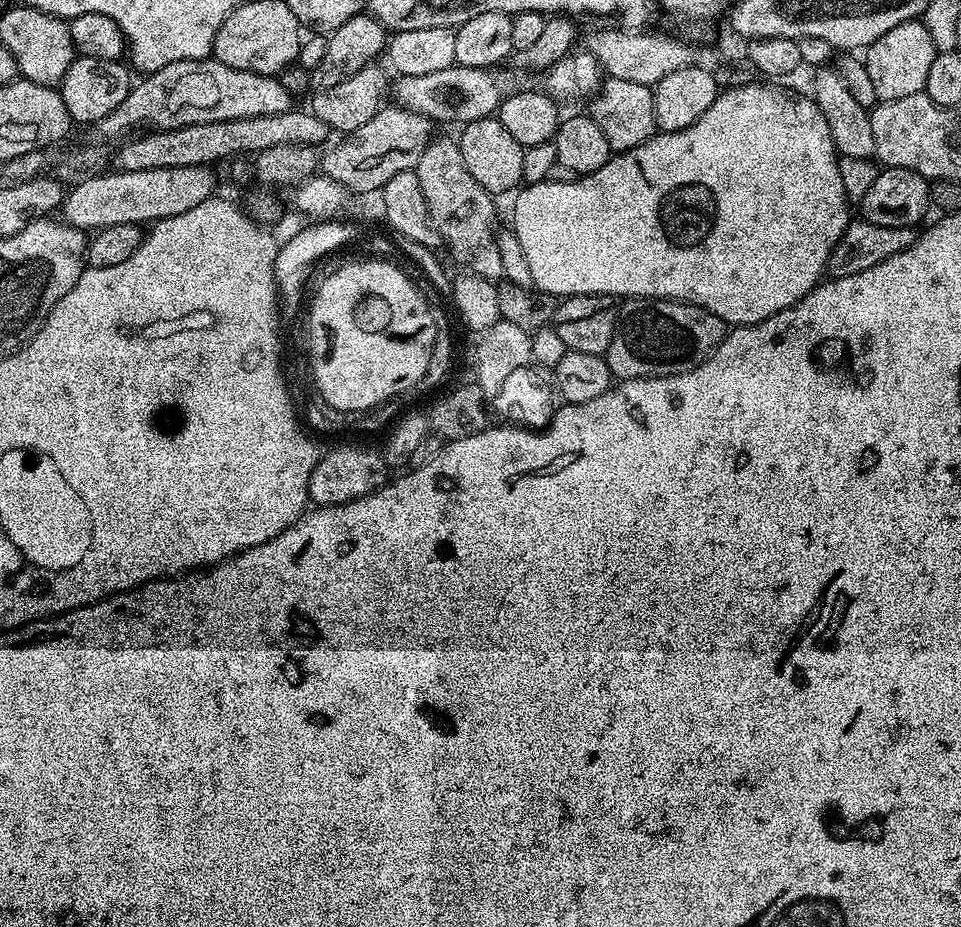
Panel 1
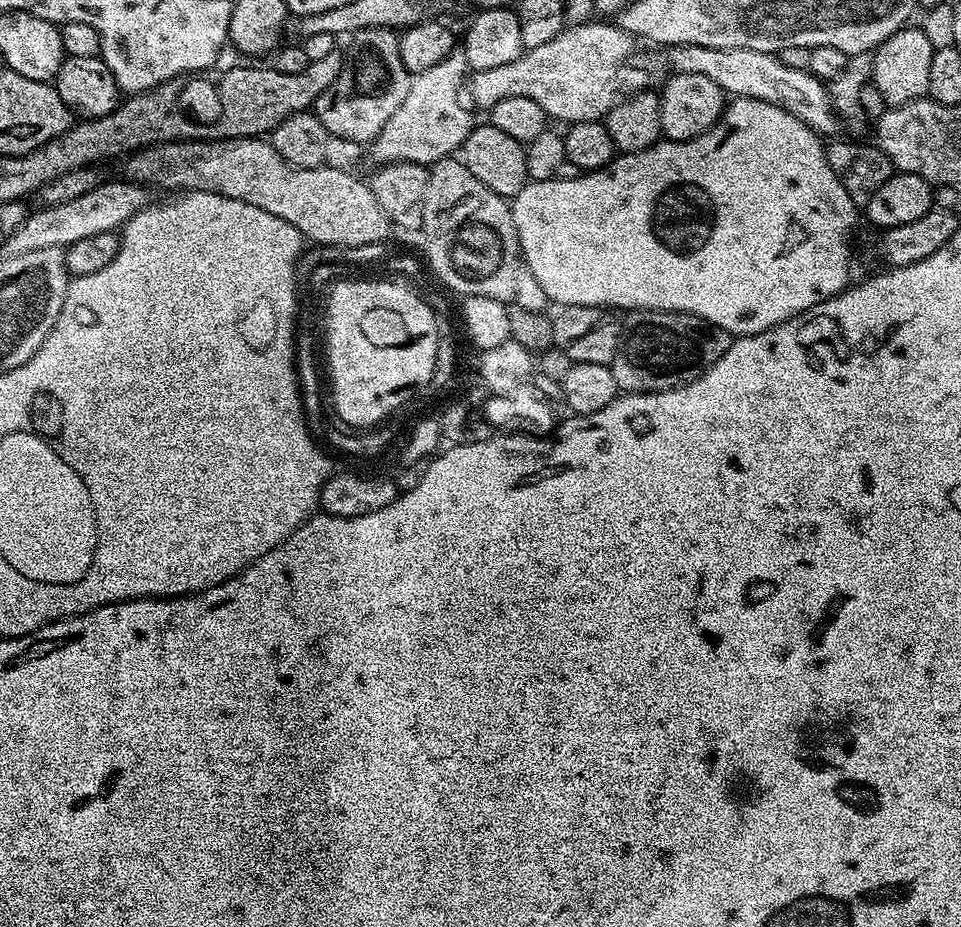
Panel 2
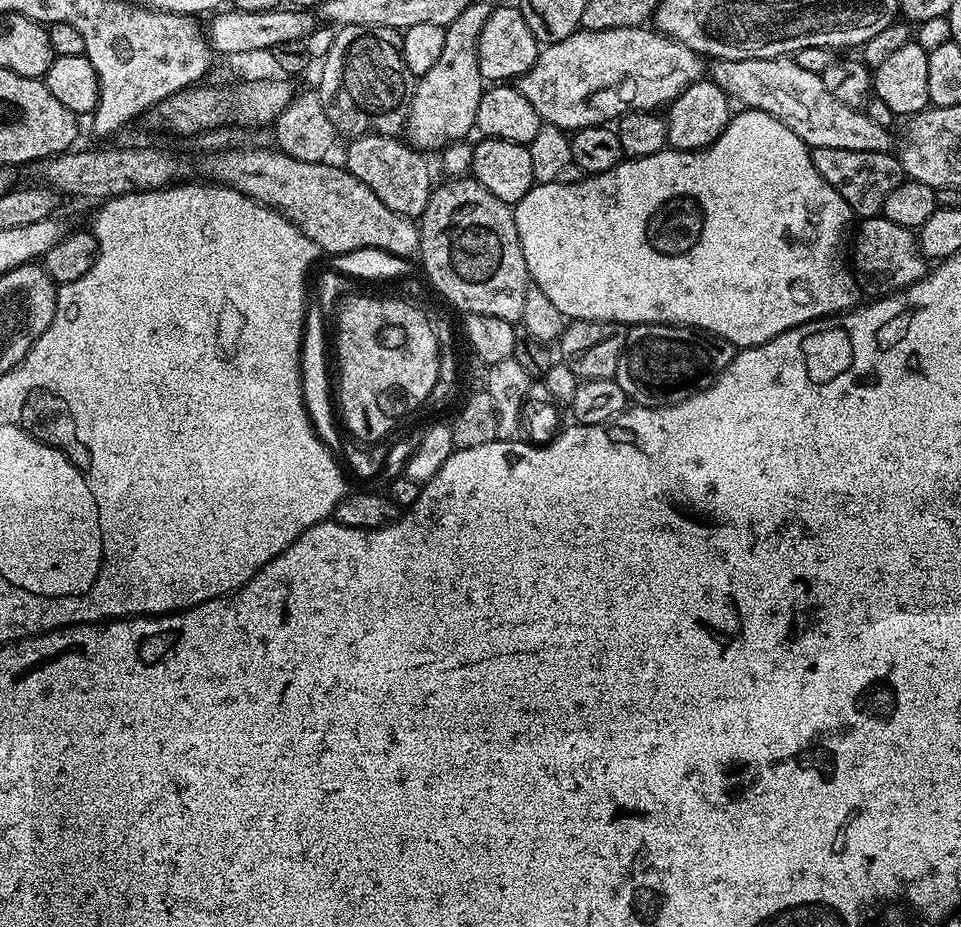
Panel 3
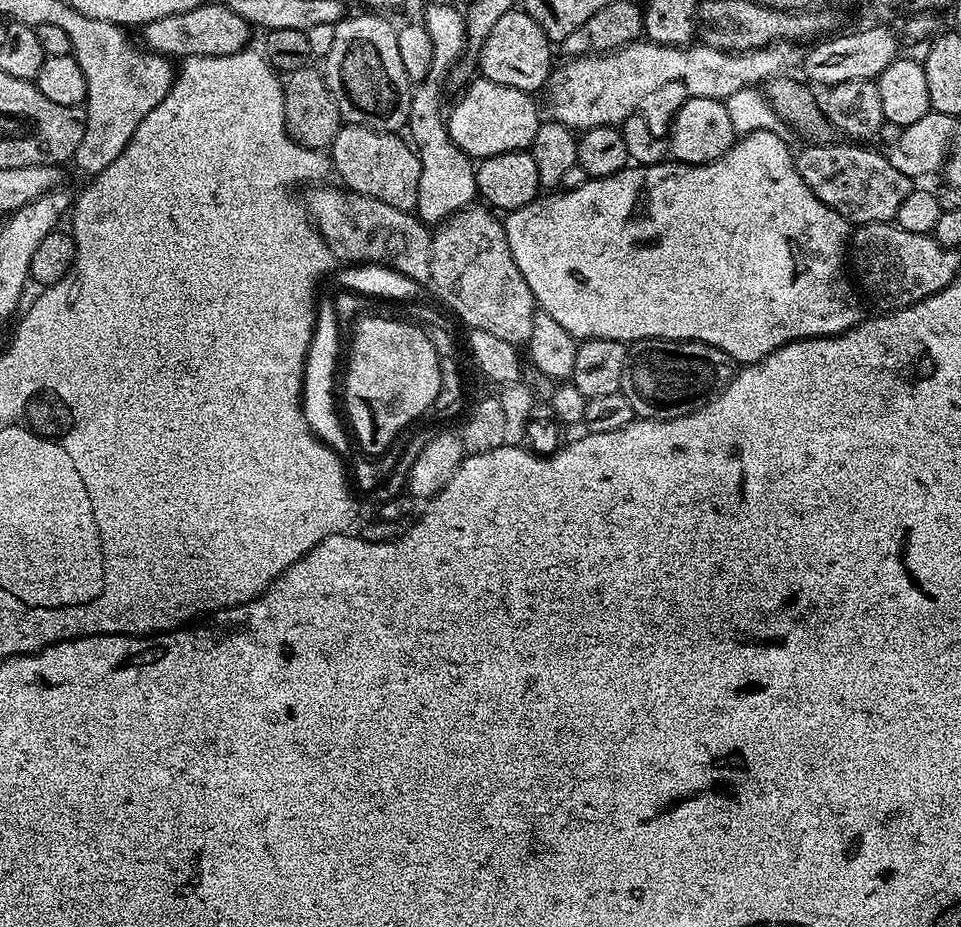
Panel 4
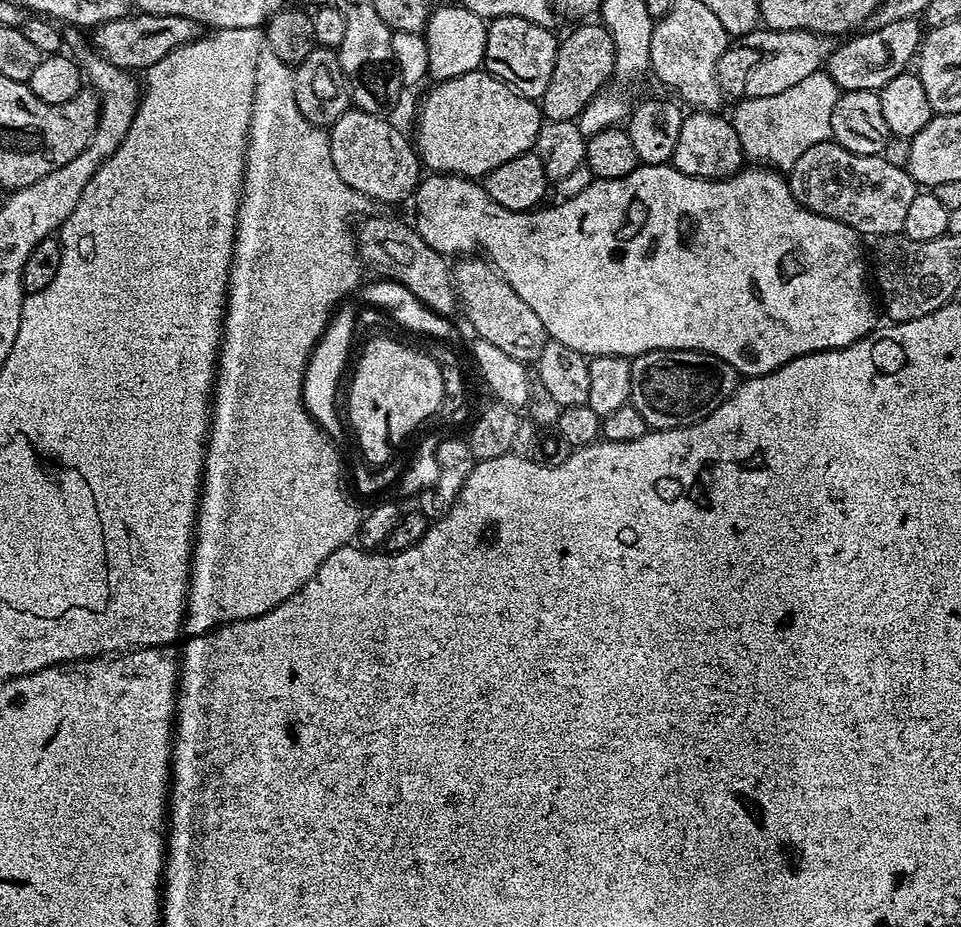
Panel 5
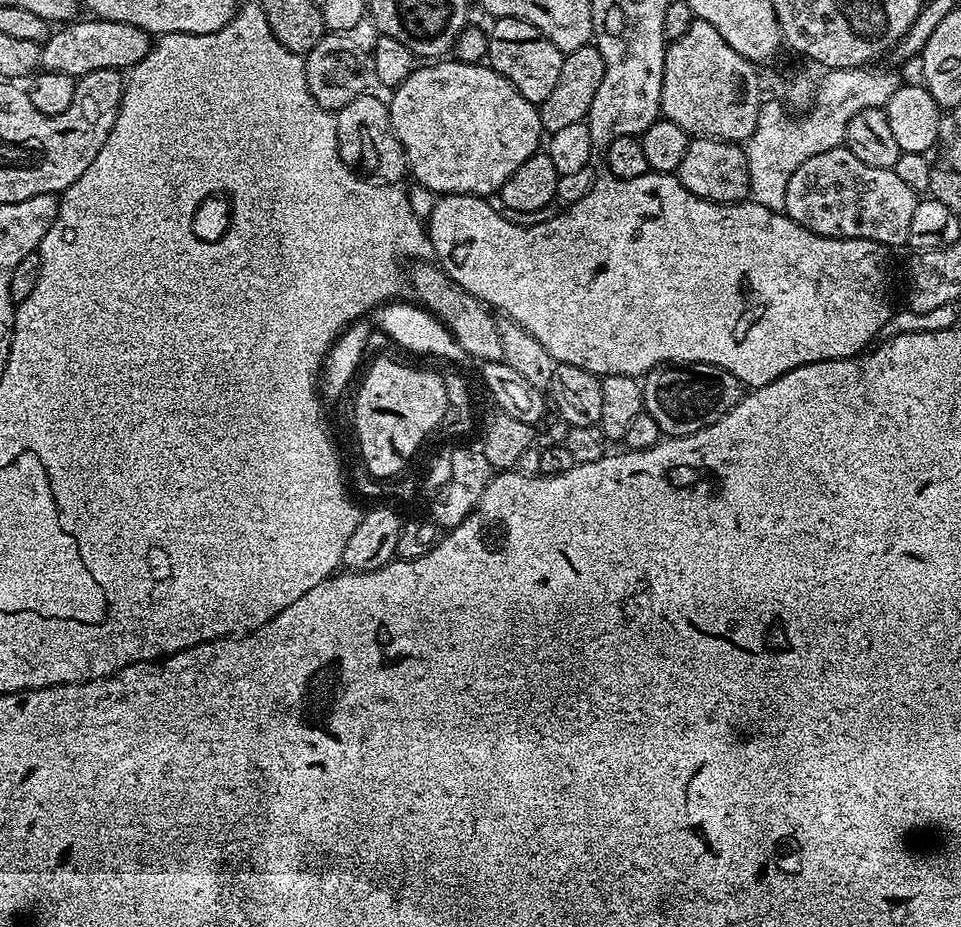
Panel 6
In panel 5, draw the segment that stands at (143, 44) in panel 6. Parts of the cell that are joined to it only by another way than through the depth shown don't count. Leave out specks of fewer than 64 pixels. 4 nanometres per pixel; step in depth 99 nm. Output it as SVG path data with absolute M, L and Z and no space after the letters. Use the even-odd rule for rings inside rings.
M137 11L135 14L118 18L114 22L101 24L91 33L90 40L95 51L99 52L100 57L106 62L129 70L137 70L136 68L147 70L158 62L162 62L162 58L166 58L166 54L170 54L170 50L174 50L178 46L186 46L190 42L200 39L201 35L202 25L190 18L178 18L166 14L146 14Z

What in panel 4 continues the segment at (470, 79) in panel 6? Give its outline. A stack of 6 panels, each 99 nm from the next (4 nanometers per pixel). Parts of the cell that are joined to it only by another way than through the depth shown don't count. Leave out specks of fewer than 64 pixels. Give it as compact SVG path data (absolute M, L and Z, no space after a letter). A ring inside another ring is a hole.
M477 79L476 88L468 92L468 96L460 96L446 112L448 137L468 156L477 161L490 158L494 154L522 152L531 149L534 134L538 134L538 126L542 115L529 93L514 90L514 86L502 86L498 82Z

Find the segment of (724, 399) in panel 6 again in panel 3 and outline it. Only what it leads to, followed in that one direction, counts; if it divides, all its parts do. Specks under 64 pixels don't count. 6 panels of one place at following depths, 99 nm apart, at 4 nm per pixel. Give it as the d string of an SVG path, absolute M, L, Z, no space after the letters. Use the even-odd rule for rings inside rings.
M633 324L625 331L624 349L618 358L614 379L618 386L622 386L633 405L642 408L669 408L707 388L715 377L728 369L737 351L736 345L729 340L710 332L682 328L678 324Z

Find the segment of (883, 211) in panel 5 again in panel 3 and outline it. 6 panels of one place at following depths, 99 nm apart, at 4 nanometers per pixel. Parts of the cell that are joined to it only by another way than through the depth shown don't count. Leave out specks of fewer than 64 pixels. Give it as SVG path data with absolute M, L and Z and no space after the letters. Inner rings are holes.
M813 148L811 154L814 170L818 170L824 181L834 190L838 190L838 194L842 194L853 213L860 218L881 215L890 190L894 190L894 186L898 186L906 179L904 167L892 152Z

